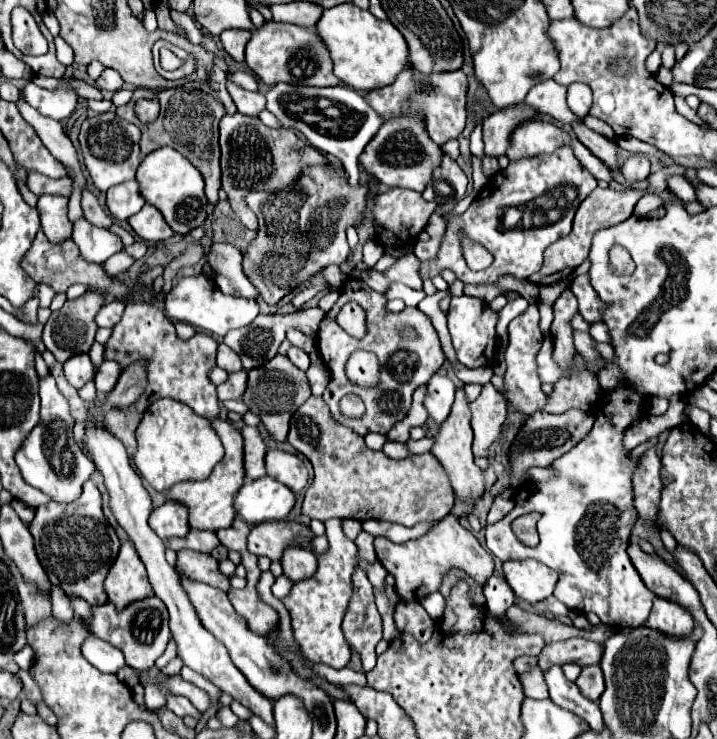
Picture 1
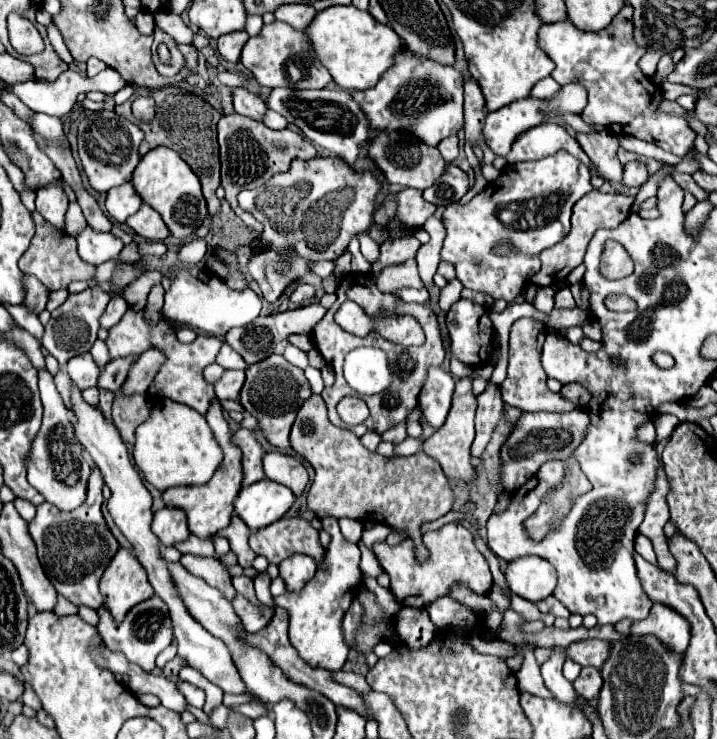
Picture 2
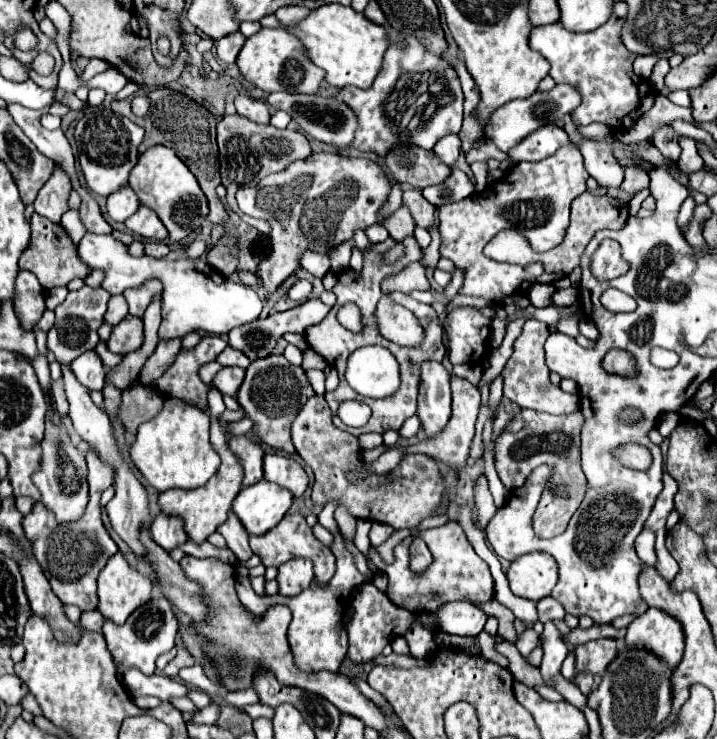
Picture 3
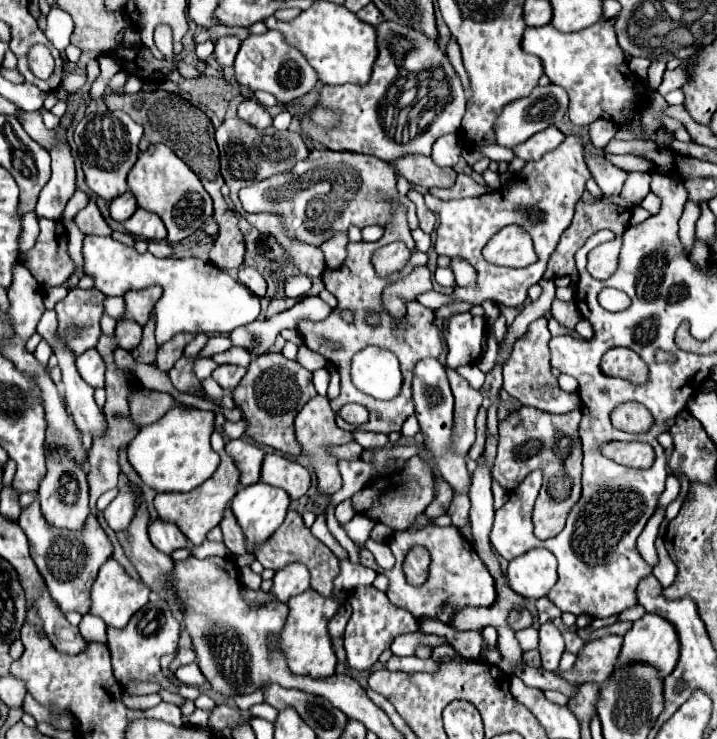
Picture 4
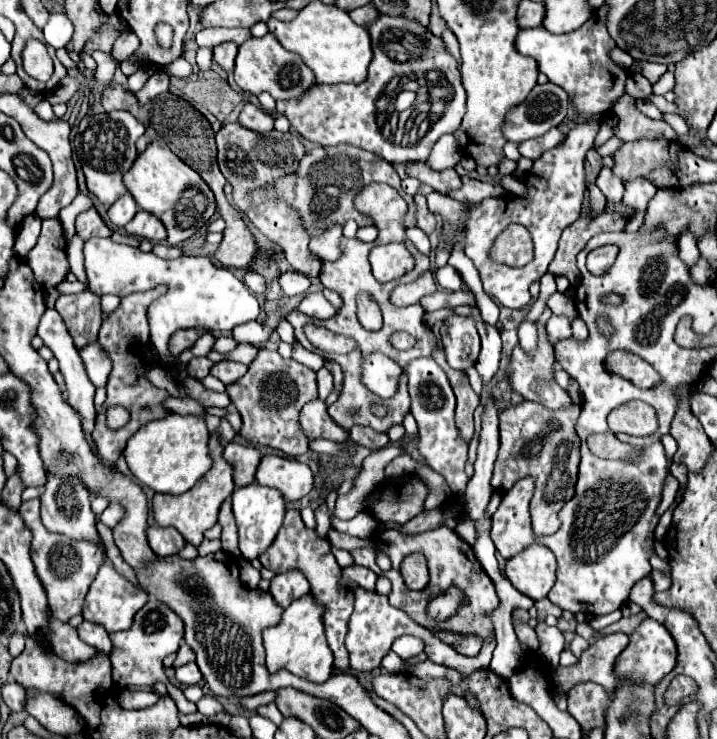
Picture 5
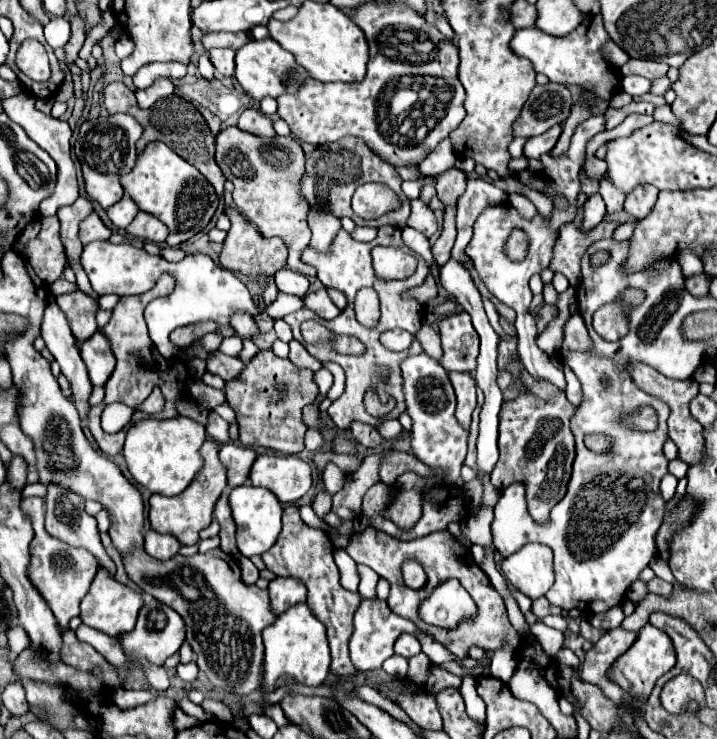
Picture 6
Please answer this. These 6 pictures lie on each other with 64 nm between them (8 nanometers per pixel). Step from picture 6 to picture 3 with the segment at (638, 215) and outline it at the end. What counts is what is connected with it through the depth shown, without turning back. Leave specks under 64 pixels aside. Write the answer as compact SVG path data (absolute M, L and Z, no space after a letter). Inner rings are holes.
M628 166L626 168L622 190L630 192L630 194L636 194L642 188L646 188L648 184L650 184L650 176L648 176L648 172L644 168L638 168L638 166Z

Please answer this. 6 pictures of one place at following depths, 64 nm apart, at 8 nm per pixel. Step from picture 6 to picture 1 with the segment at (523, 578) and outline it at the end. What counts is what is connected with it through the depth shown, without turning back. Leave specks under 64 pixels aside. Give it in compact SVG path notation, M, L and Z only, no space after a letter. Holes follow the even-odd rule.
M536 560L504 562L504 576L514 594L528 604L548 598L558 582L558 574Z

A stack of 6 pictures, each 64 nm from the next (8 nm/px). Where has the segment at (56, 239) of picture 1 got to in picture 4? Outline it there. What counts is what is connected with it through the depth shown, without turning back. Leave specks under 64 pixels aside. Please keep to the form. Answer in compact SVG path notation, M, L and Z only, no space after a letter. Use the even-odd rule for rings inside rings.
M58 144L50 150L52 156L52 178L42 188L36 214L48 220L62 220L62 212L66 202L76 190L76 172L74 172L74 158L70 154L68 144Z

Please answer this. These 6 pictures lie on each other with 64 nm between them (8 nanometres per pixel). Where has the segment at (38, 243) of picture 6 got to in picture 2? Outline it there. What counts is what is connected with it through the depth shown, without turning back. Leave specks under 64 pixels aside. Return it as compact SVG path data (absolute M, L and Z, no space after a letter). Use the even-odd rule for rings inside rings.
M34 212L34 224L36 224L36 234L32 238L30 248L22 254L20 258L20 270L24 274L36 276L44 286L48 286L50 290L60 290L60 288L68 288L70 282L74 280L86 280L86 282L94 282L96 276L96 266L84 262L78 252L76 252L76 240L68 234L60 234L56 232L48 222L44 222L44 218Z

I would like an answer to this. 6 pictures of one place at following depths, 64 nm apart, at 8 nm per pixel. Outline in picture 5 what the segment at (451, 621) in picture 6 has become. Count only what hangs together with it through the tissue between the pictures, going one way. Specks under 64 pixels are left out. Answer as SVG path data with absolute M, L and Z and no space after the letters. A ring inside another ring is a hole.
M450 588L446 594L434 598L428 604L428 614L434 616L434 618L438 618L438 620L446 620L446 618L450 618L456 612L456 608L460 606L460 602L462 602L460 592L456 588Z

